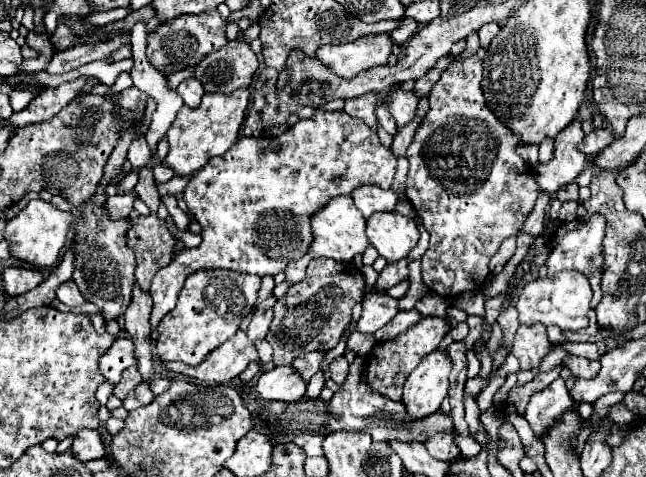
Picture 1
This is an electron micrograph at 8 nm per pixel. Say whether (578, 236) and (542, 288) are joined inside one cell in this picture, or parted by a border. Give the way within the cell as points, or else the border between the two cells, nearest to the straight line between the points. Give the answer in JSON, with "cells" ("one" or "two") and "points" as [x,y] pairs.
{"cells":"two","points":[[548,277],[554,277],[556,274],[567,269],[577,270],[585,274],[590,281],[593,292],[591,308]]}

